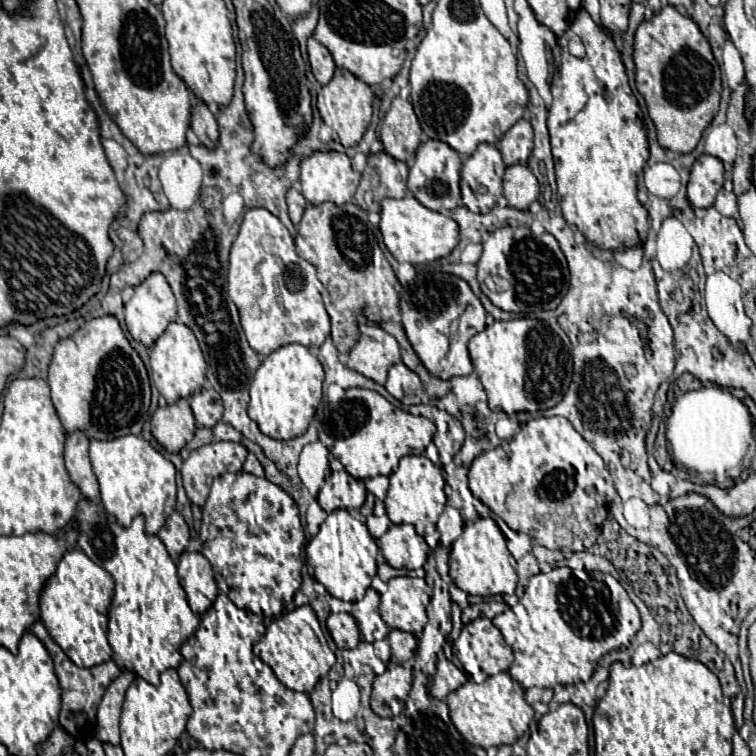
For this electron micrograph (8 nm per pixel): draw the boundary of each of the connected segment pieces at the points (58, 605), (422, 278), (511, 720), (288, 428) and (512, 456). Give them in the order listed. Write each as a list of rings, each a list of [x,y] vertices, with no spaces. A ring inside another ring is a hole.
[[[70,549],[58,561],[56,573],[44,583],[40,593],[40,619],[52,639],[78,667],[94,667],[112,659],[106,639],[106,613],[114,581],[110,573],[90,561],[80,549]]]
[[[438,271],[418,273],[416,281],[406,285],[400,295],[400,315],[412,349],[430,373],[440,379],[452,379],[474,371],[466,343],[474,333],[486,327],[486,311],[464,279]]]
[[[506,671],[488,677],[484,683],[466,683],[458,687],[454,693],[448,695],[446,705],[450,709],[450,719],[460,731],[460,735],[478,747],[500,747],[510,745],[522,737],[522,733],[529,729],[534,717],[532,707],[524,699],[524,689],[518,681],[514,681]]]
[[[284,345],[270,353],[258,367],[250,385],[248,415],[258,423],[262,433],[274,439],[292,439],[306,431],[322,399],[324,369],[312,349],[304,345]]]
[[[538,417],[522,423],[520,431],[510,441],[504,441],[490,451],[482,451],[470,465],[468,481],[474,497],[488,505],[500,519],[504,519],[510,529],[524,531],[542,547],[574,553],[594,545],[602,523],[608,518],[607,497],[617,495],[614,485],[594,485],[600,481],[596,477],[596,467],[600,465],[600,455],[586,443],[586,439],[572,427],[568,419]],[[552,433],[556,433],[554,439],[548,437]]]

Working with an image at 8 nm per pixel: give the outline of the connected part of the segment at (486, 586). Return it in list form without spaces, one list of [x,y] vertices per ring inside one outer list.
[[[478,519],[472,523],[464,525],[462,535],[452,543],[450,549],[450,577],[468,595],[480,595],[480,597],[490,597],[498,593],[512,595],[516,589],[518,577],[514,577],[514,567],[512,567],[512,555],[506,547],[506,537],[496,525],[494,519]]]

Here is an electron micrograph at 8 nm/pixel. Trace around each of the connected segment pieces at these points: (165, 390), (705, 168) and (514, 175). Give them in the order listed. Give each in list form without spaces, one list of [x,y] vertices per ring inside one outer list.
[[[172,321],[166,331],[154,341],[150,349],[150,367],[152,367],[152,379],[158,387],[160,395],[174,403],[180,397],[190,397],[194,391],[204,387],[206,379],[206,359],[202,355],[202,349],[198,345],[198,339],[194,337],[192,329],[184,323]]]
[[[700,155],[690,171],[688,201],[692,207],[710,207],[724,183],[724,165],[712,155]]]
[[[516,163],[506,169],[504,175],[504,197],[508,199],[510,207],[528,209],[532,201],[540,195],[540,187],[528,165]]]

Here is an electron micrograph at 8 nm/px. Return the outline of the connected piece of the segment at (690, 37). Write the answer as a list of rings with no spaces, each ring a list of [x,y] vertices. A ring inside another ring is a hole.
[[[666,5],[652,19],[642,21],[638,25],[634,41],[634,63],[636,63],[636,89],[642,93],[648,107],[648,115],[656,125],[658,143],[674,153],[690,153],[700,141],[702,131],[712,123],[720,105],[722,91],[720,69],[712,55],[710,43],[706,41],[706,37],[702,35],[692,17],[686,17],[678,13],[672,5]]]

